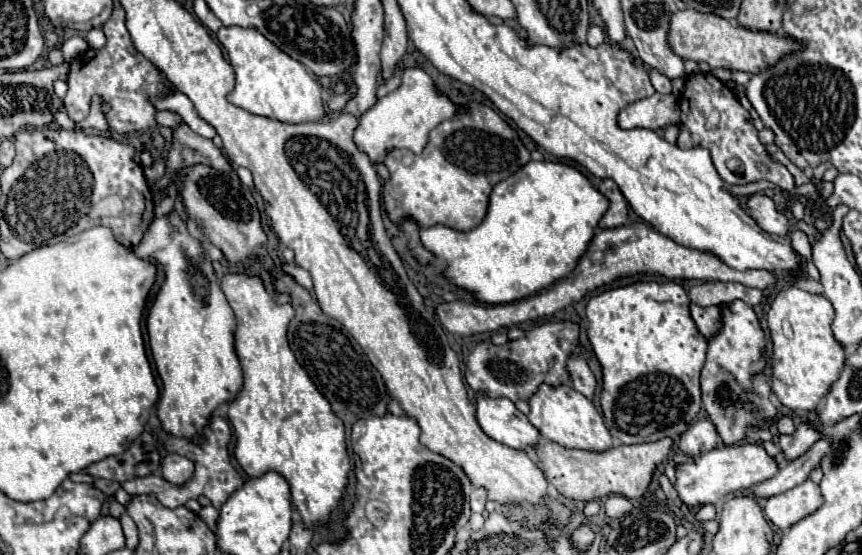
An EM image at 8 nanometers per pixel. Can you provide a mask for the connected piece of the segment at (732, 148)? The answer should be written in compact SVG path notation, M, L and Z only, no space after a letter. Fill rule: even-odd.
M694 73L686 77L686 87L680 95L680 107L682 107L682 119L680 119L680 135L678 135L678 147L690 149L690 147L706 147L712 155L714 167L718 175L728 185L746 185L750 181L766 179L780 187L782 191L794 189L794 177L790 171L774 159L766 147L758 139L756 127L750 123L750 113L740 105L734 91L716 79L710 73ZM712 111L720 113L720 121L714 127L706 127L706 119Z

